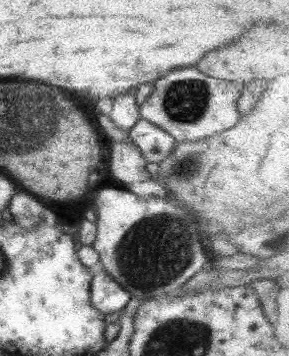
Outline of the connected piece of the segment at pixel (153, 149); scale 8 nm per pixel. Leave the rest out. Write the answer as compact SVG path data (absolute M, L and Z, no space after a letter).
M139 118L127 132L127 138L137 146L146 162L158 164L176 143L167 132L142 118Z

